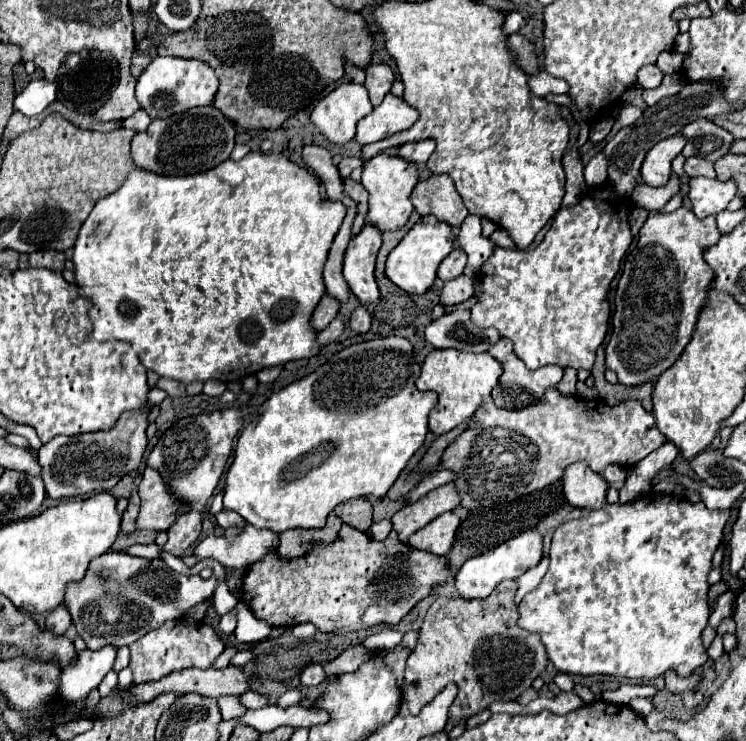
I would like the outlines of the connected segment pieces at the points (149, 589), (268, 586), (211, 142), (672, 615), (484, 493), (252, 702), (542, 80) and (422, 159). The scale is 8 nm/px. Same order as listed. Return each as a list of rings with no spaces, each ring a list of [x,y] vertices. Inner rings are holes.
[[[111,550],[91,560],[83,580],[67,584],[65,606],[87,648],[99,650],[105,644],[115,646],[133,644],[139,636],[159,628],[161,624],[181,618],[187,612],[187,608],[211,596],[213,590],[215,590],[215,576],[211,576],[209,580],[201,580],[201,576],[181,576],[173,572],[163,558],[147,560]],[[99,622],[103,622],[109,628],[107,634],[99,632]]]
[[[343,524],[339,528],[339,536],[333,542],[317,542],[307,554],[299,558],[285,560],[277,552],[267,552],[263,560],[253,562],[247,568],[239,596],[241,602],[247,604],[247,608],[269,626],[295,626],[311,622],[325,634],[341,636],[367,630],[377,624],[399,624],[419,600],[427,598],[437,586],[443,586],[451,574],[453,572],[445,556],[435,556],[431,552],[411,548],[409,544],[403,544],[393,530],[385,542],[379,542],[367,532]]]
[[[201,106],[191,108],[183,114],[171,116],[167,120],[153,120],[145,132],[139,132],[131,142],[131,158],[137,168],[155,172],[161,176],[185,176],[185,174],[197,174],[205,172],[209,168],[215,168],[223,160],[229,158],[231,150],[235,146],[235,126],[213,106]]]
[[[649,494],[633,504],[605,504],[599,510],[589,510],[581,518],[569,520],[555,528],[551,550],[549,550],[549,570],[543,576],[541,584],[531,590],[523,602],[519,604],[519,620],[517,624],[533,634],[537,634],[547,648],[549,662],[565,674],[609,674],[627,680],[651,680],[661,676],[665,670],[673,668],[679,676],[689,676],[695,668],[707,662],[705,648],[701,644],[701,632],[709,620],[709,604],[707,604],[707,574],[711,570],[711,558],[723,538],[723,528],[729,520],[729,510],[709,510],[703,502],[689,502],[687,498],[673,496],[673,494]]]
[[[551,388],[551,392],[543,396],[543,400],[523,410],[503,410],[497,408],[493,402],[485,402],[483,406],[479,406],[463,434],[459,434],[443,450],[441,466],[455,474],[453,484],[461,498],[459,506],[471,512],[495,504],[505,504],[517,500],[519,496],[541,490],[561,480],[565,468],[575,462],[587,462],[587,466],[597,474],[601,474],[609,464],[631,468],[665,442],[665,436],[661,436],[661,432],[655,426],[653,414],[647,414],[639,402],[623,402],[613,408],[603,404],[603,412],[599,414],[597,410],[587,410],[587,406],[581,400],[573,396],[563,396],[559,390]]]
[[[245,692],[245,694],[241,696],[241,704],[243,704],[245,708],[253,708],[253,710],[257,710],[257,708],[265,706],[265,700],[263,700],[263,696],[261,696],[261,694]]]
[[[541,70],[541,74],[531,74],[529,76],[529,88],[535,96],[545,98],[547,94],[565,94],[567,92],[567,84],[555,82],[555,78],[551,74],[547,74],[545,70]]]
[[[421,140],[421,142],[407,142],[399,148],[399,156],[413,162],[413,164],[425,164],[429,156],[435,150],[435,140]]]

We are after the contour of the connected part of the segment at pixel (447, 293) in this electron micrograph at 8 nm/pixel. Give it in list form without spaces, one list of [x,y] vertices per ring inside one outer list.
[[[461,274],[455,280],[445,282],[445,288],[441,292],[441,304],[455,306],[455,304],[471,298],[471,294],[473,294],[473,280],[469,276]]]

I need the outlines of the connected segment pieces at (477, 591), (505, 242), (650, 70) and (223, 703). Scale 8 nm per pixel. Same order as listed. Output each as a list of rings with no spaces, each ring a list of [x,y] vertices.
[[[521,532],[519,536],[503,542],[501,546],[473,556],[469,558],[457,572],[455,576],[455,586],[461,598],[465,600],[473,600],[473,598],[487,598],[493,588],[501,582],[501,580],[515,580],[519,578],[527,568],[537,566],[541,560],[541,552],[543,552],[543,538],[539,536],[539,532]]]
[[[497,228],[495,230],[495,234],[491,234],[491,240],[497,244],[497,246],[503,246],[503,248],[513,248],[513,250],[517,250],[517,246],[513,244],[513,240],[509,238],[509,234],[503,230],[503,228]]]
[[[649,64],[649,66],[643,66],[637,74],[637,82],[643,86],[643,88],[657,88],[663,80],[663,72],[655,66],[655,64]]]
[[[221,696],[221,698],[217,698],[217,702],[219,702],[219,710],[221,710],[223,720],[237,718],[245,712],[245,708],[239,704],[237,696]]]

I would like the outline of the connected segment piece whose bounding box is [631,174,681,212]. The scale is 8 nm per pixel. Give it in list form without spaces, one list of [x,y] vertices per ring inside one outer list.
[[[671,174],[669,182],[665,186],[659,186],[659,188],[653,188],[653,186],[647,186],[647,184],[641,184],[635,188],[631,200],[635,206],[641,206],[645,210],[661,210],[675,194],[679,194],[681,190],[681,180],[677,174]]]

